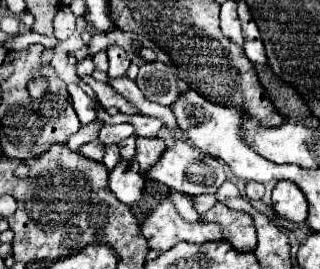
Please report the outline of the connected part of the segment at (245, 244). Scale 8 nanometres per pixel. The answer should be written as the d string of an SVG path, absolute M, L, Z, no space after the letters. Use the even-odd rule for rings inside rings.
M216 204L212 210L202 214L202 222L218 224L222 236L236 246L236 250L254 250L256 246L256 228L254 218L246 212L230 210L222 204Z

